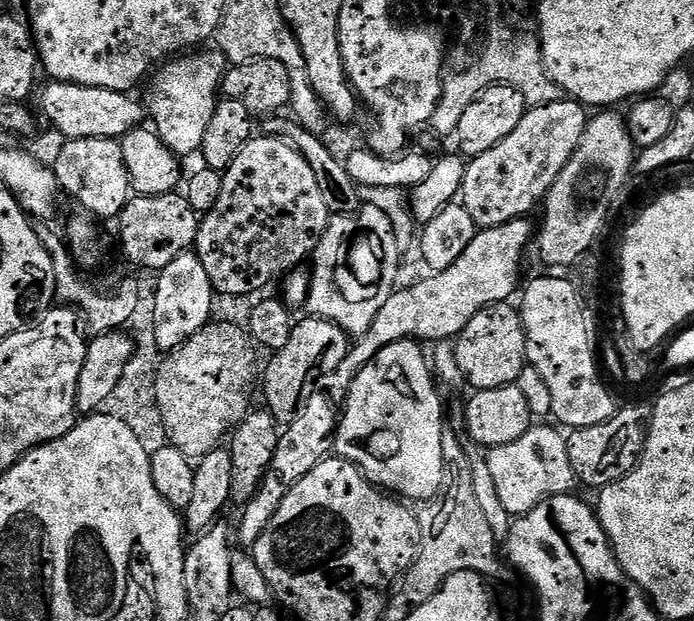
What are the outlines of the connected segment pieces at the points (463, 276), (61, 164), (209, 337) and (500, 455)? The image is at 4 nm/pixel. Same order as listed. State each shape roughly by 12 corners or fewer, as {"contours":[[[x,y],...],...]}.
{"contours":[[[527,219],[477,231],[454,266],[394,291],[330,380],[351,391],[400,341],[437,344],[511,301]],[[65,139],[54,171],[92,216],[130,199],[120,140]],[[209,322],[159,365],[171,447],[203,458],[248,415],[249,333]],[[533,426],[487,453],[512,518],[577,487],[565,433]]]}

